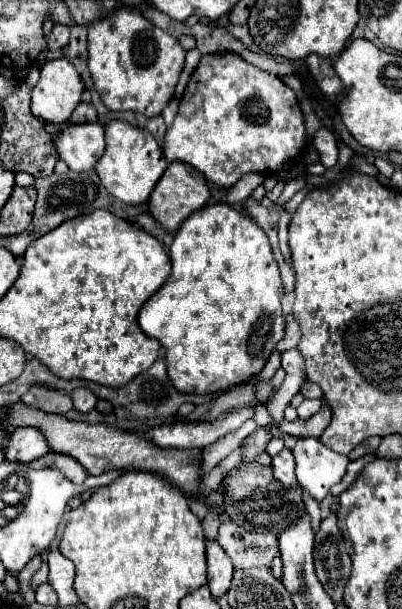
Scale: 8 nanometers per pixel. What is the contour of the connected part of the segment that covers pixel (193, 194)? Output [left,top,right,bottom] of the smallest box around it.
[149,162,211,230]

